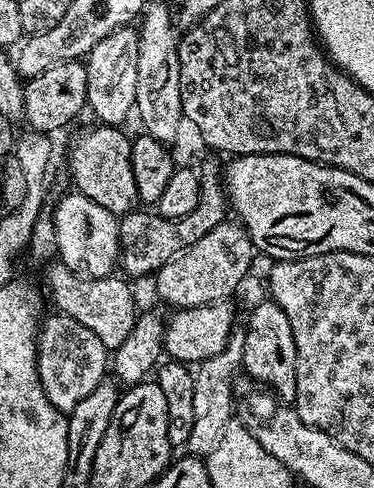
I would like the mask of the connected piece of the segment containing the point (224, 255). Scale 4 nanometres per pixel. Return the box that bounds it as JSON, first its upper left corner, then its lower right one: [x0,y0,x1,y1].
[153,221,257,309]

